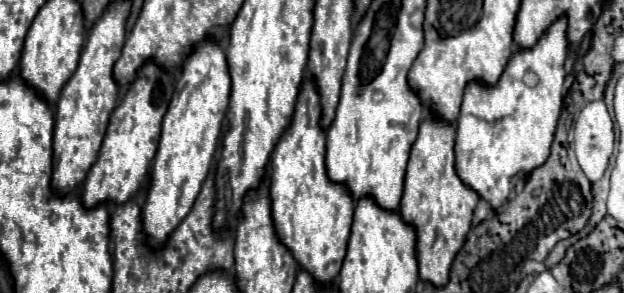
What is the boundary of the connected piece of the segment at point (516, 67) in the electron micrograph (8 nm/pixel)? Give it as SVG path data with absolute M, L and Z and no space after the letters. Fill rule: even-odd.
M558 17L536 41L530 49L516 49L508 59L500 79L496 85L486 85L480 81L470 81L464 87L460 115L456 119L456 169L460 179L472 187L480 197L484 197L492 209L500 209L508 201L510 189L516 185L518 179L528 177L530 171L540 167L550 153L550 145L554 139L556 123L562 111L562 87L564 87L564 69L562 63L568 57L568 37L566 37L566 17ZM526 73L534 73L538 83L528 87L524 83Z

